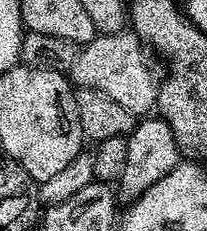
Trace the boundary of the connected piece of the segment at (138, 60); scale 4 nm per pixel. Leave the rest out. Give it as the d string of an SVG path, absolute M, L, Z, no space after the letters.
M100 33L92 42L83 44L71 65L70 79L77 88L100 91L122 105L125 112L132 114L133 111L136 117L140 117L157 106L158 78L148 68L148 59L140 48L141 36L124 34Z

